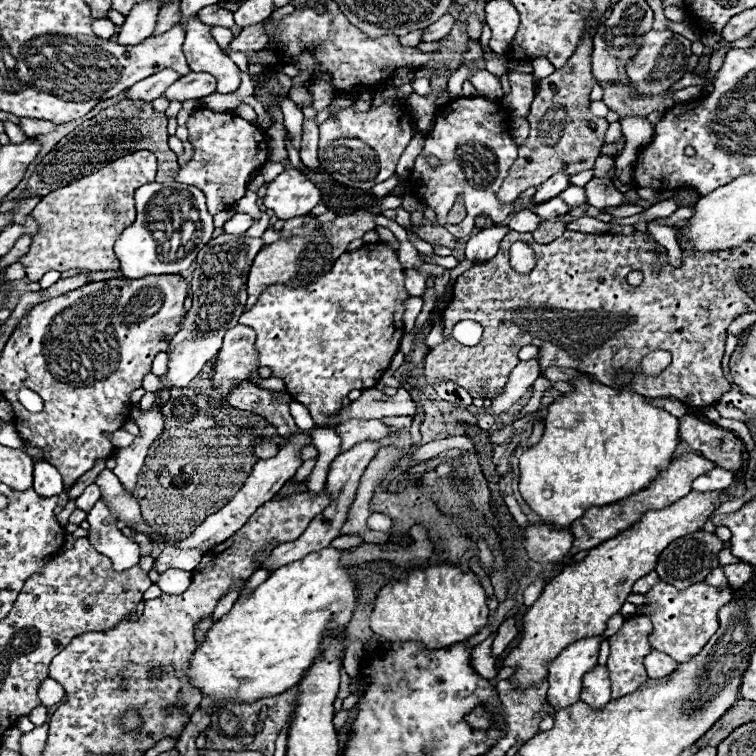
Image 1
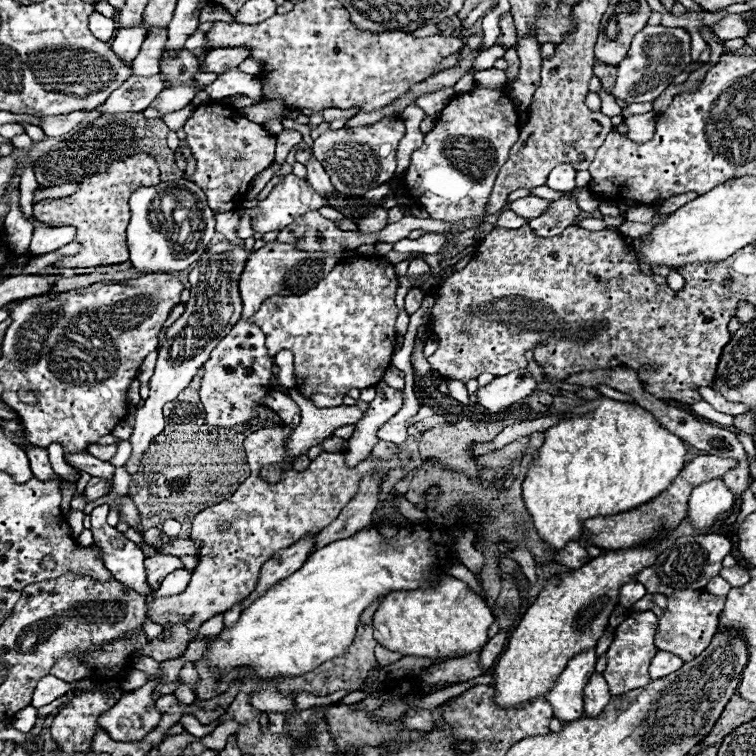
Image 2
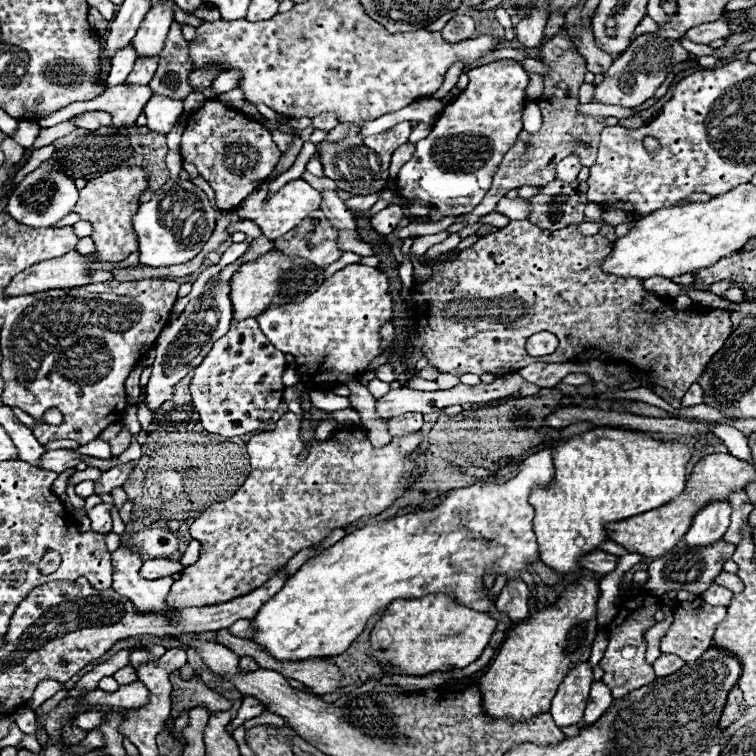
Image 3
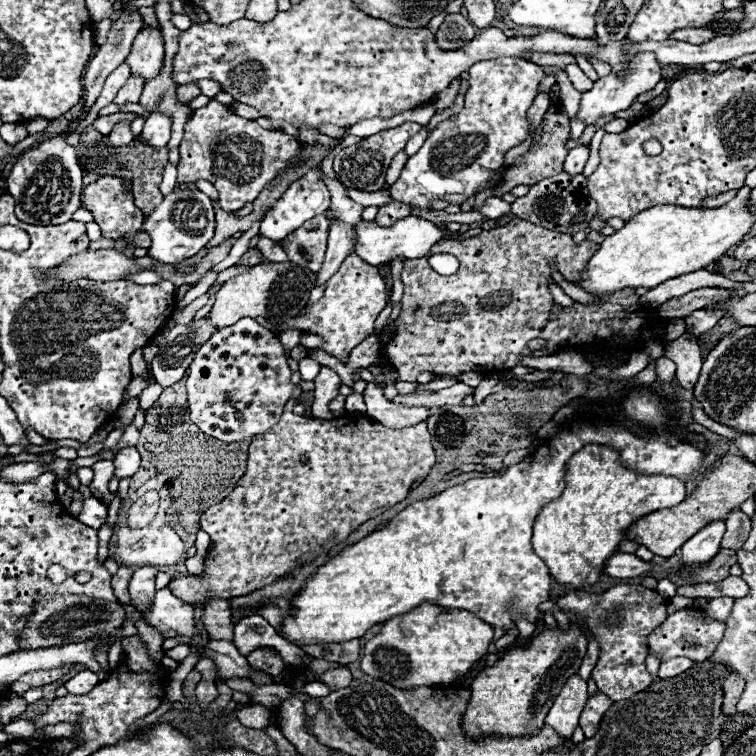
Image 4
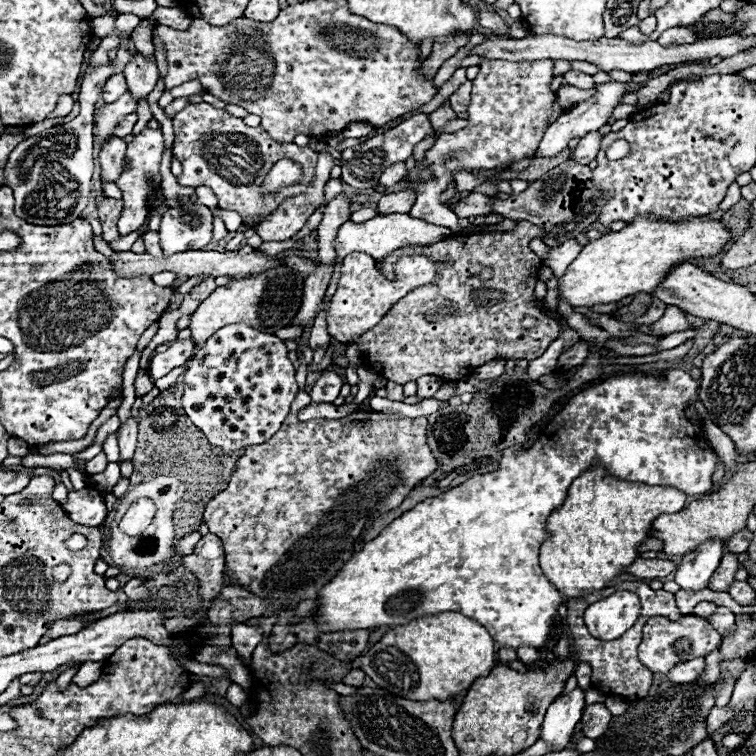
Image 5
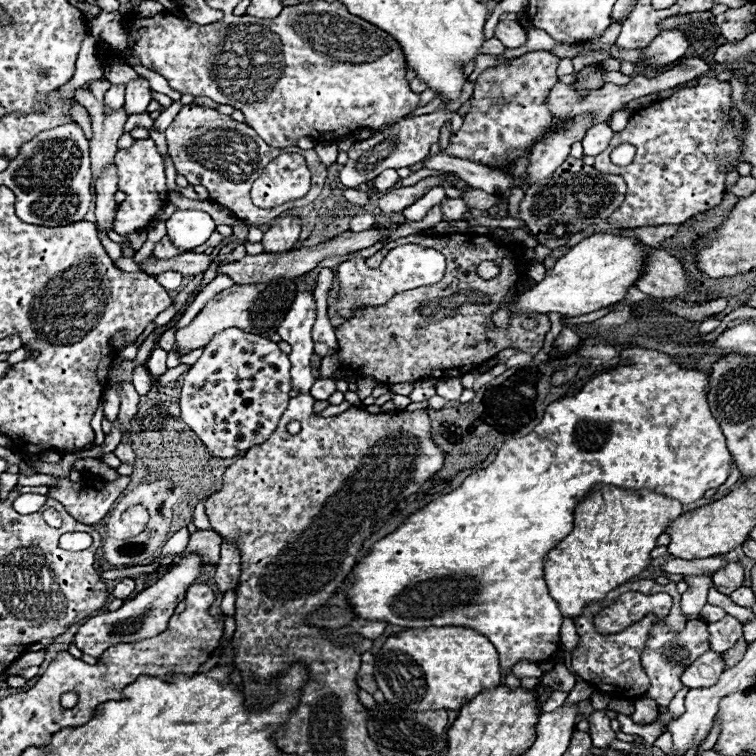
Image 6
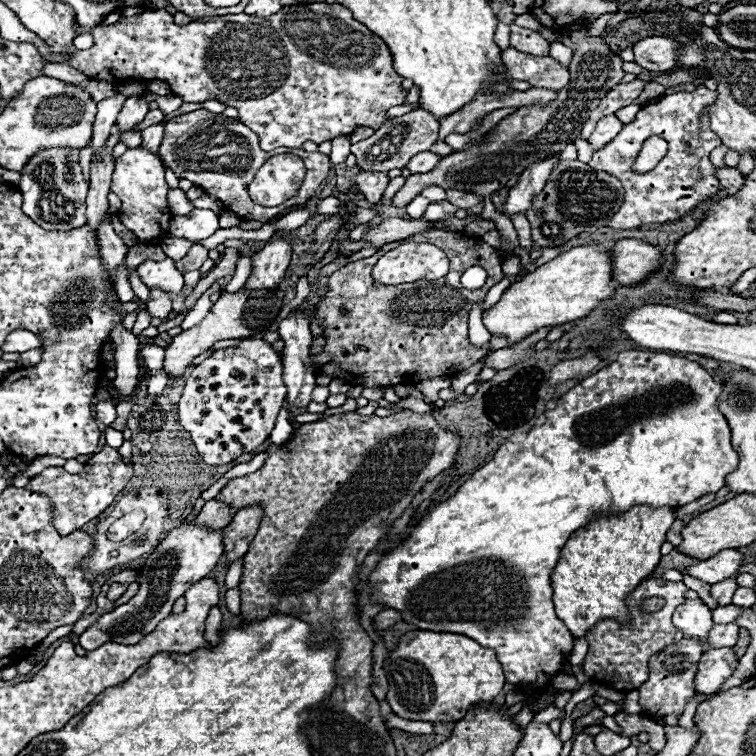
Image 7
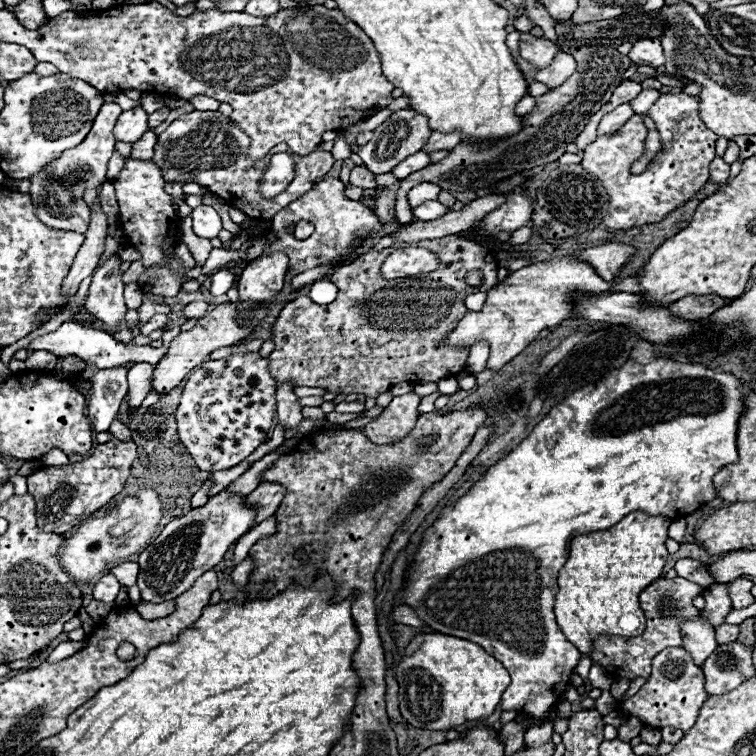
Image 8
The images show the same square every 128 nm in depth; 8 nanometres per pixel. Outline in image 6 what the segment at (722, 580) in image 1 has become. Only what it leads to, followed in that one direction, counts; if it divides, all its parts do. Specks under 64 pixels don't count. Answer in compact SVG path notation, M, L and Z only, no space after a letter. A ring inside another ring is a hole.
M726 614L722 620L708 624L710 630L710 648L712 652L726 652L728 648L732 648L736 644L738 638L742 638L742 624ZM684 686L683 689L676 694L668 706L668 710L670 710L672 714L676 715L674 716L675 718L680 717L685 712L683 701L688 691L689 688L687 686Z

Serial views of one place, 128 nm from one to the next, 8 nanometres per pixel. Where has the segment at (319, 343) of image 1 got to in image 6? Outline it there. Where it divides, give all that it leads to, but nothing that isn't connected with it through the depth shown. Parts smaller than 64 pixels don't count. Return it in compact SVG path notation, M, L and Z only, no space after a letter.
M404 244L388 252L386 264L382 268L368 268L364 258L346 260L338 266L338 316L348 320L356 314L358 308L368 306L384 306L390 302L390 298L398 292L406 292L420 286L436 284L446 270L446 260L438 250L416 246L416 244Z

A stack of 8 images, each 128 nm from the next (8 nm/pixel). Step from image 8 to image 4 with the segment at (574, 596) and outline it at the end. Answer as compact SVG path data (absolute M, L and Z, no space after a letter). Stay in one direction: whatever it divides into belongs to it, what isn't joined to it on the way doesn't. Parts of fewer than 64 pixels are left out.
M586 444L574 452L566 462L566 488L560 498L548 502L534 522L534 550L546 562L550 574L560 584L572 584L576 588L592 586L602 574L604 562L618 552L618 544L624 540L624 530L638 518L680 504L686 498L686 484L676 476L664 474L638 474L626 468L620 460L620 452L602 444Z

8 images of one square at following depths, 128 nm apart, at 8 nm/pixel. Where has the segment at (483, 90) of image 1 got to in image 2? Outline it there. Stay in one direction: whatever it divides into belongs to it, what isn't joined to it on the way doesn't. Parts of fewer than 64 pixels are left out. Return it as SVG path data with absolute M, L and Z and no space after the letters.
M482 70L474 74L474 80L482 88L502 88L506 84L504 70Z

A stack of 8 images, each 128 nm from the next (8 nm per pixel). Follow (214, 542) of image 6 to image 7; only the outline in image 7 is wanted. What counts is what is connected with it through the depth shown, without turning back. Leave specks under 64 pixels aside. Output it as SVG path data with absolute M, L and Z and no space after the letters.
M208 500L200 514L192 520L192 524L196 526L204 526L204 528L210 528L210 530L222 530L224 526L228 526L232 520L232 512L226 504L222 502L216 502L216 500Z

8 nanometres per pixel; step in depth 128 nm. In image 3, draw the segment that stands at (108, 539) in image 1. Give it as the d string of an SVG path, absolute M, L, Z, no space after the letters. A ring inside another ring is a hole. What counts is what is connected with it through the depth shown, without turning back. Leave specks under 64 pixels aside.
M98 504L88 512L88 518L92 522L92 530L98 534L108 534L112 528L112 518L110 518L110 504ZM120 546L112 554L112 566L114 566L114 584L112 588L130 598L130 602L136 606L138 612L152 612L152 610L170 610L170 606L164 602L172 586L172 577L164 577L158 580L144 580L140 578L140 566L142 556L140 552L130 550L128 546Z

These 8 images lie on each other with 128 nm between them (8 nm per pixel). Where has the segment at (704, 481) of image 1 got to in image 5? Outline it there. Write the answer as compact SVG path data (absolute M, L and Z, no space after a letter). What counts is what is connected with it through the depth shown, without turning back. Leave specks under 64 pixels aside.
M710 538L710 542L698 544L696 550L686 554L676 570L676 582L684 590L702 590L708 586L710 576L718 568L724 556L724 542L720 538Z

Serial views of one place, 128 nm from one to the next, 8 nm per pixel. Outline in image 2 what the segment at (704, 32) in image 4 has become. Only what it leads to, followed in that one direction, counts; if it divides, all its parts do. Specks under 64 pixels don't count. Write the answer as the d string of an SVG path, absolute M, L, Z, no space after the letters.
M730 14L724 20L720 20L718 24L714 24L712 32L718 34L722 40L734 40L734 38L744 38L750 30L748 30L742 14Z

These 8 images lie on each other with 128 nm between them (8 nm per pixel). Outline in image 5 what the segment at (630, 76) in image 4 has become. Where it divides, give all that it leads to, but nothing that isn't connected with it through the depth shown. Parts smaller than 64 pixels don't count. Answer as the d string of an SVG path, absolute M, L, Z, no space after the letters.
M638 72L638 74L632 74L632 78L628 82L616 82L616 80L610 80L610 82L604 82L604 84L596 84L596 94L590 98L590 100L584 100L580 104L576 104L570 112L564 112L554 124L548 126L548 130L544 132L544 138L536 150L536 156L542 156L542 158L554 158L558 152L562 152L568 144L570 138L582 138L586 136L588 132L594 132L598 128L602 128L606 124L606 120L612 116L614 108L622 104L622 98L634 90L640 90L646 82L650 80L650 74L648 72Z

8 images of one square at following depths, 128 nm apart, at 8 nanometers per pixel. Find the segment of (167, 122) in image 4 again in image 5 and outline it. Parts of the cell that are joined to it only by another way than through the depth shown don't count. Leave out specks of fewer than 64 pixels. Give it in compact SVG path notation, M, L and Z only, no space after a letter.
M144 128L138 136L134 136L134 140L128 144L126 150L126 160L128 160L128 170L116 180L116 186L122 190L122 200L124 200L124 210L118 222L118 230L120 236L126 236L134 230L138 230L146 216L148 216L148 206L146 206L146 198L150 192L150 186L146 184L146 178L154 178L156 182L162 182L160 178L160 160L162 160L162 152L164 152L164 136L160 128Z

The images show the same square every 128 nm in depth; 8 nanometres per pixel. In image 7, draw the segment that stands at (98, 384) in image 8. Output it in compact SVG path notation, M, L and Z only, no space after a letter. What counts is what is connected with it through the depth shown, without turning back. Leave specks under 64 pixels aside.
M112 394L112 398L108 398L106 402L100 402L96 406L96 418L102 422L102 424L112 424L116 420L116 406L112 404L112 400L116 398L116 394Z

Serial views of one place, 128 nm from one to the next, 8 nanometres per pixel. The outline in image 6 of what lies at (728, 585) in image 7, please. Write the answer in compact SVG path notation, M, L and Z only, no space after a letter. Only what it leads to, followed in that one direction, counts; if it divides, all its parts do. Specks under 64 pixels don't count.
M728 562L722 570L714 572L712 576L714 580L714 588L722 594L730 594L734 592L738 586L742 586L742 580L744 580L744 568L740 566L740 562Z

